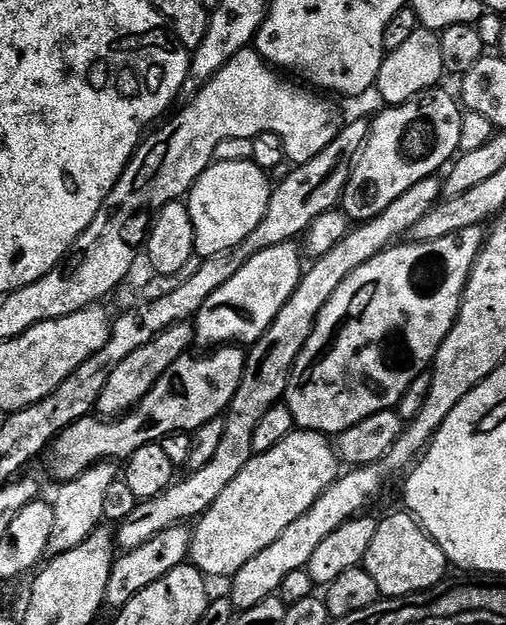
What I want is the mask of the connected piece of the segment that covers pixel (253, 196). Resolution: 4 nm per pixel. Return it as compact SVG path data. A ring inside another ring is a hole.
M252 160L217 161L199 175L187 194L191 223L195 227L195 253L198 258L219 257L243 243L267 215L271 182L266 170Z

